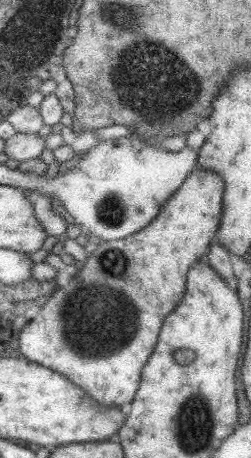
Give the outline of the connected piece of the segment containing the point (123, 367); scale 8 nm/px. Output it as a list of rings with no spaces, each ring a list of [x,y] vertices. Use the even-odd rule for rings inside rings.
[[[199,166],[146,228],[126,239],[100,242],[86,262],[79,265],[78,275],[67,285],[58,286],[30,321],[32,324],[26,326],[22,332],[24,356],[62,372],[102,405],[114,407],[132,402],[141,387],[143,368],[158,346],[166,317],[185,299],[190,269],[206,257],[217,238],[223,221],[225,188],[225,180],[219,174]]]

